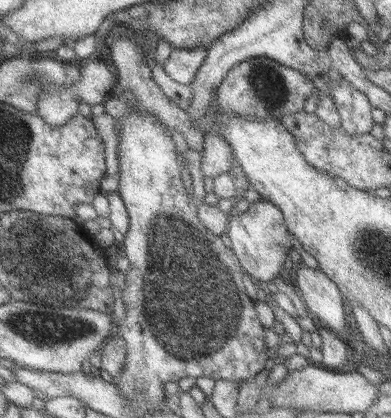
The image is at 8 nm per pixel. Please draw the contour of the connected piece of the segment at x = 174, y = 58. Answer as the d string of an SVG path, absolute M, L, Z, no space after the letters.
M207 47L195 49L177 49L169 53L169 57L162 63L165 75L181 85L189 85L195 76L197 68L207 55Z

